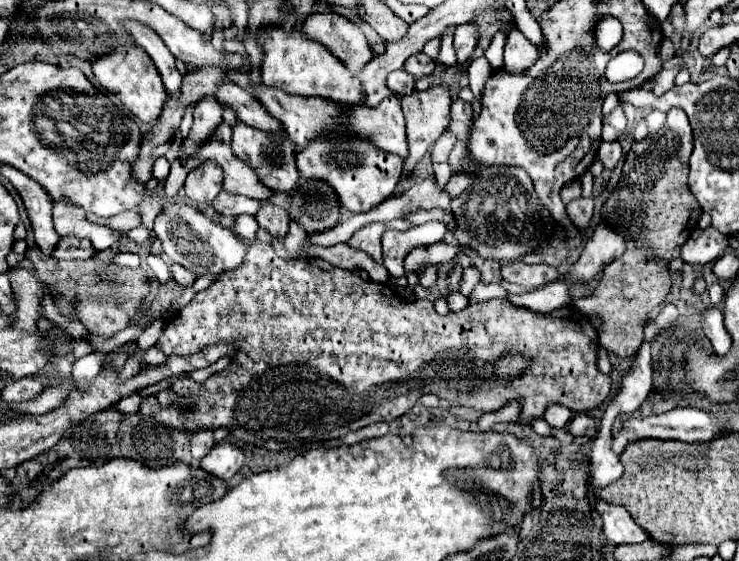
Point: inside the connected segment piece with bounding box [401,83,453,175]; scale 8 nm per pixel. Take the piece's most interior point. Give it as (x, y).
(427, 113)

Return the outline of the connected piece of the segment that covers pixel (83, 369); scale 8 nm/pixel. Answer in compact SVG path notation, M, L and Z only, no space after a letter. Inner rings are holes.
M95 351L91 355L77 359L73 363L73 377L75 379L93 379L101 369L103 359L105 359L105 353L101 353L101 351Z

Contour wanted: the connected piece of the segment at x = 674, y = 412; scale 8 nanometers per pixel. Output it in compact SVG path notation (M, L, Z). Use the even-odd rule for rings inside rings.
M675 407L667 413L661 415L653 415L647 419L633 419L629 421L615 437L613 437L613 451L617 455L623 453L623 449L633 443L635 439L677 439L677 441L685 441L685 443L705 443L709 439L715 437L715 433L719 433L723 429L723 423L715 421L709 417L707 411L697 409L697 407Z

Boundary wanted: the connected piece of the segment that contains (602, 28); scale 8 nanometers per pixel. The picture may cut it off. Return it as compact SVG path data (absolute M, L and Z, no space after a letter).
M603 17L601 23L597 25L597 45L603 51L611 51L619 41L621 41L621 23L615 17Z

